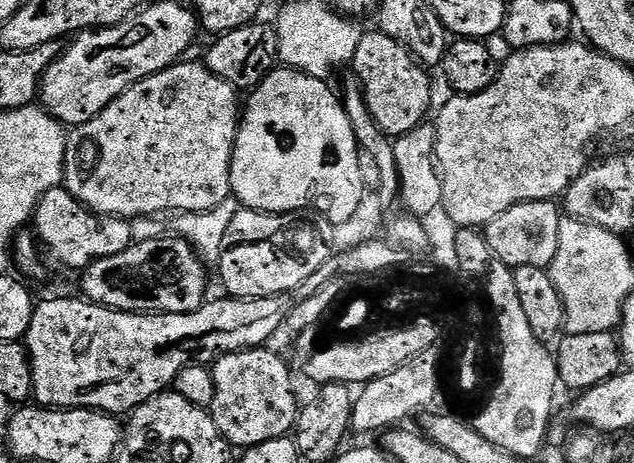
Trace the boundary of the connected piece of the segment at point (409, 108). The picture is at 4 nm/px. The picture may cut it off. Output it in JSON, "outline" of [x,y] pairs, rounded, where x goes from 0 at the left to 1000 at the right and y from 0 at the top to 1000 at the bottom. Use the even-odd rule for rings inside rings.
{"outline":[[[596,63],[580,65],[563,97],[557,138],[557,158],[573,190],[573,207],[585,251],[595,261],[603,283],[618,296],[645,287],[669,263],[678,227],[678,188],[681,164],[675,147],[639,106],[620,80]]]}

